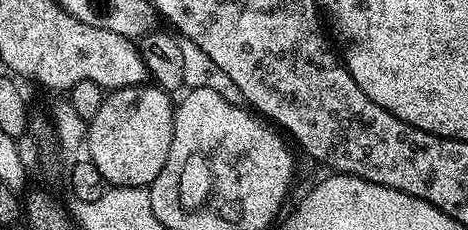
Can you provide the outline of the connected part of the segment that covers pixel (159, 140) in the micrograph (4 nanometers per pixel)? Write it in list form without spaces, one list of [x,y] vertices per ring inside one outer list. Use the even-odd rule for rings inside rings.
[[[152,83],[112,90],[106,96],[103,107],[87,122],[84,148],[89,148],[88,160],[95,163],[102,179],[113,187],[135,187],[144,189],[152,183],[155,175],[167,161],[169,150],[169,131],[173,128],[174,102],[169,102],[170,94],[164,89],[158,89]]]

